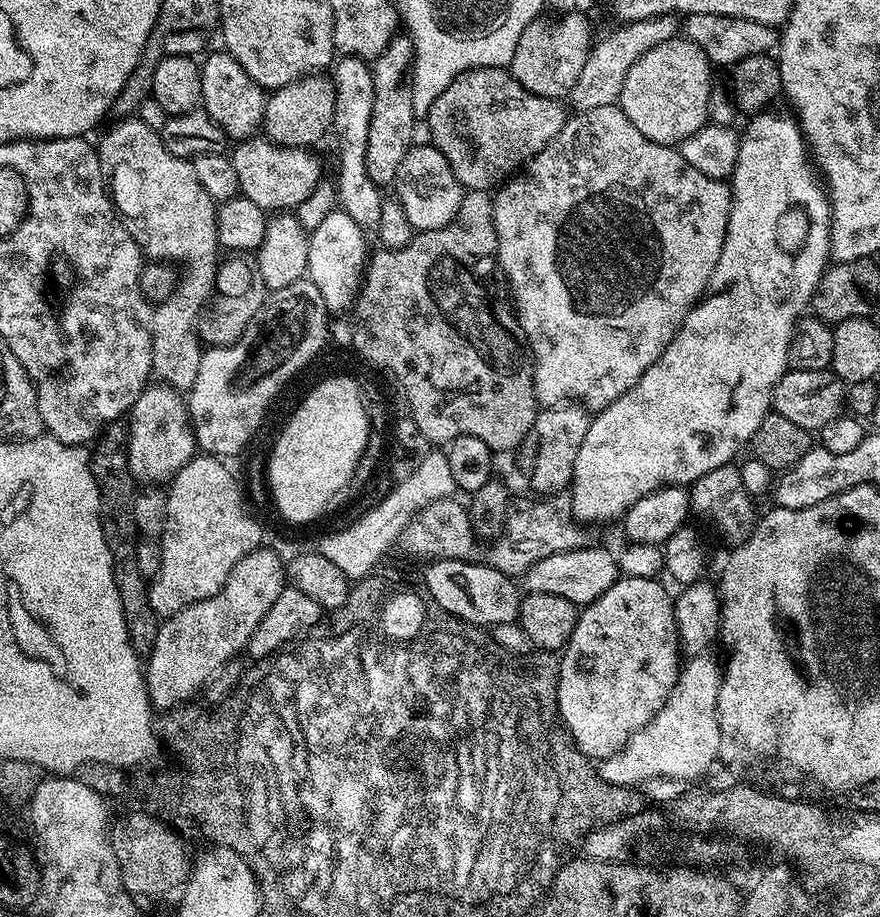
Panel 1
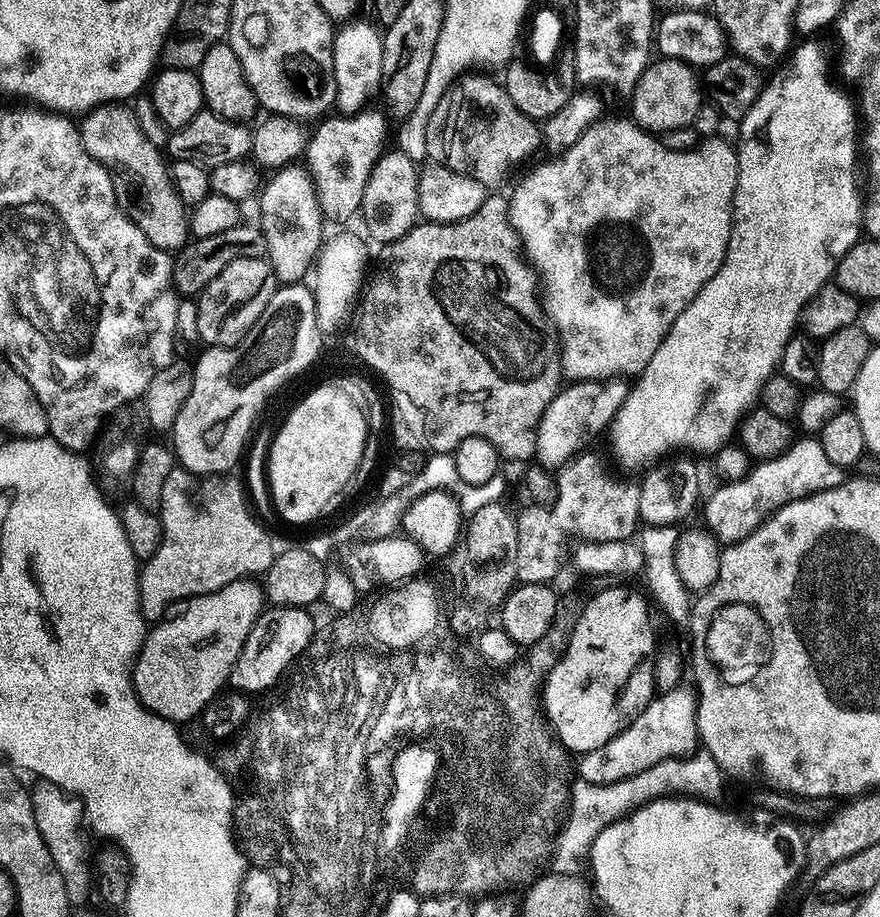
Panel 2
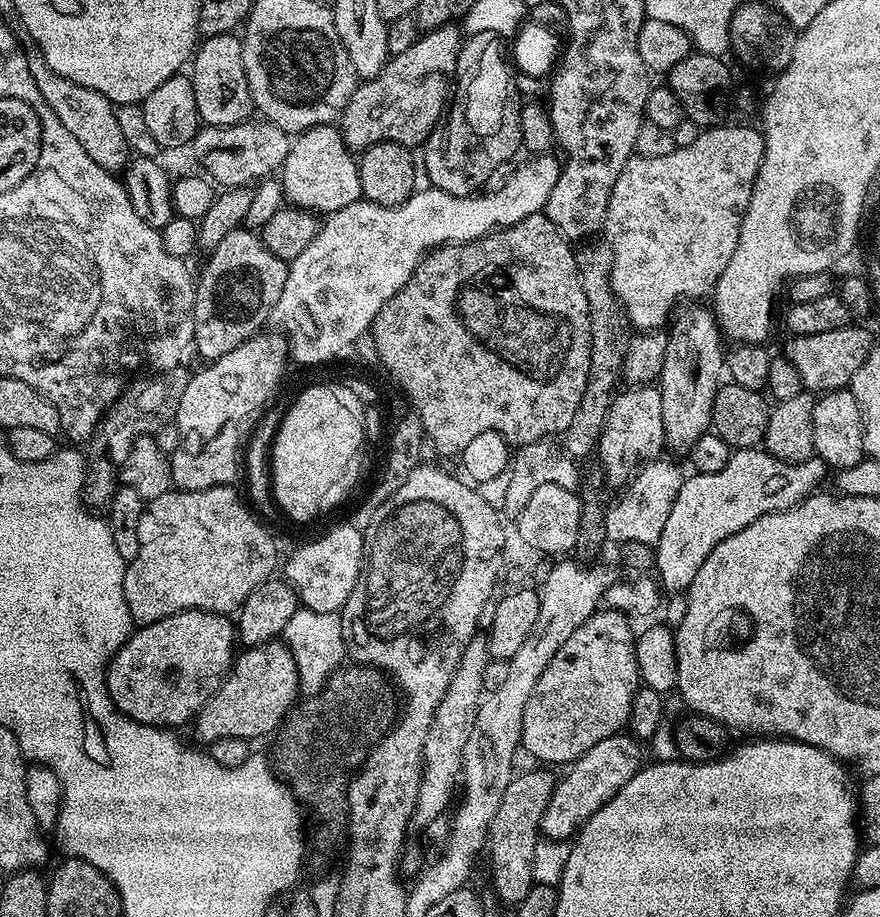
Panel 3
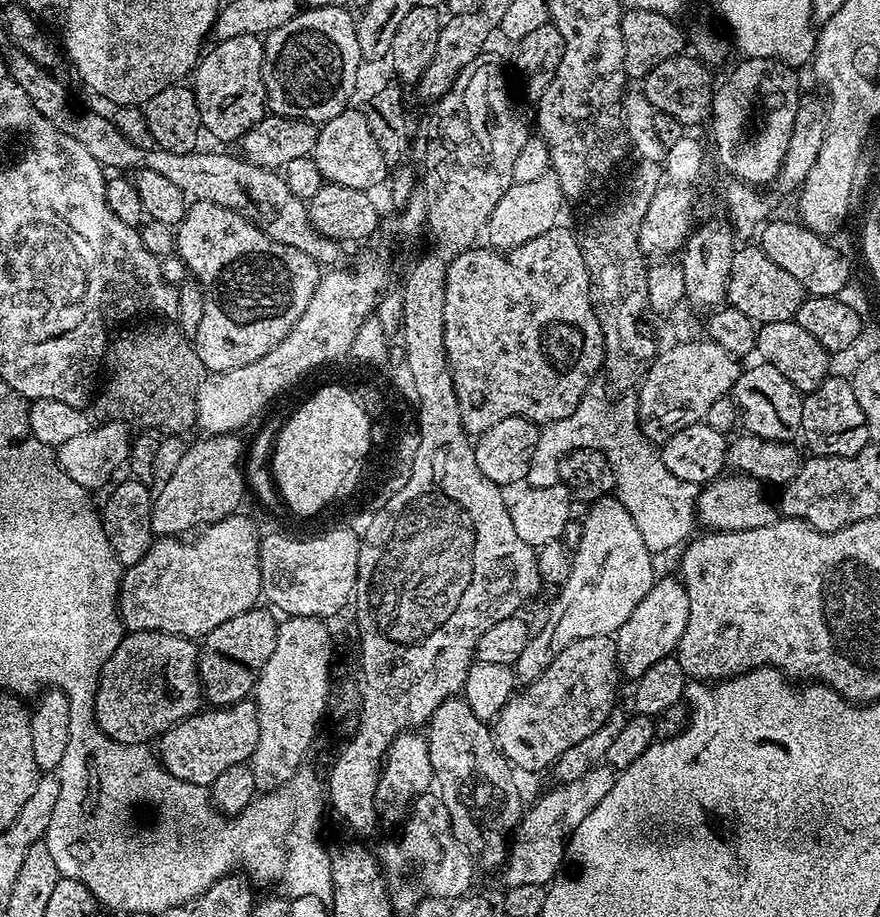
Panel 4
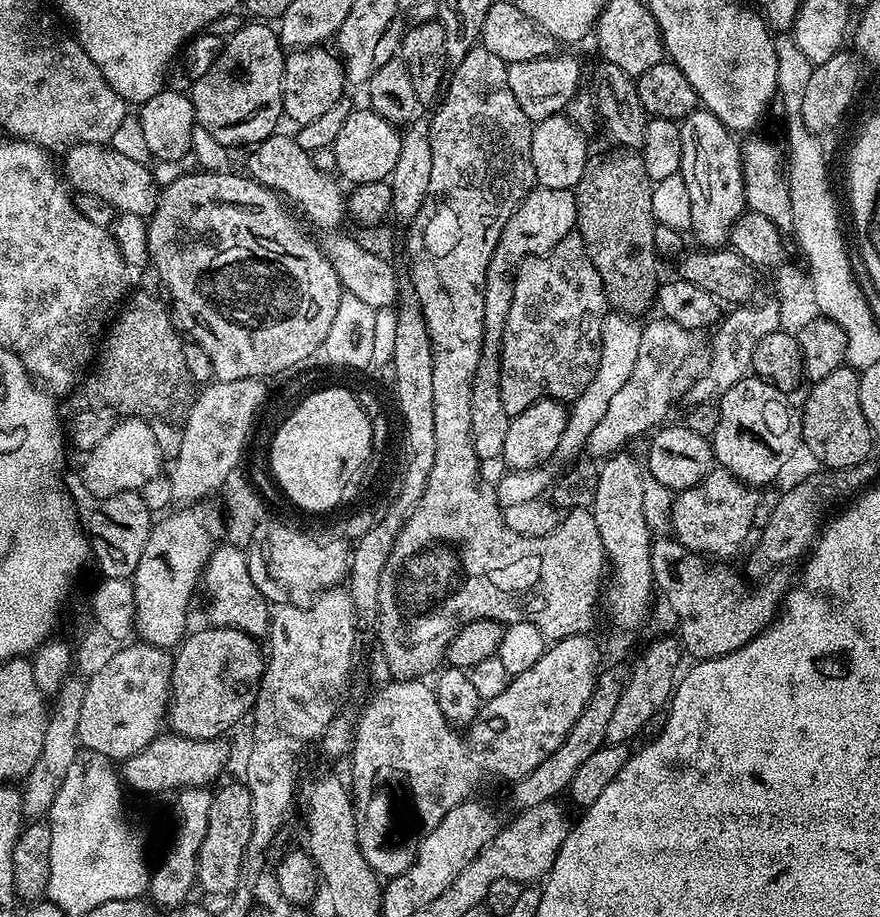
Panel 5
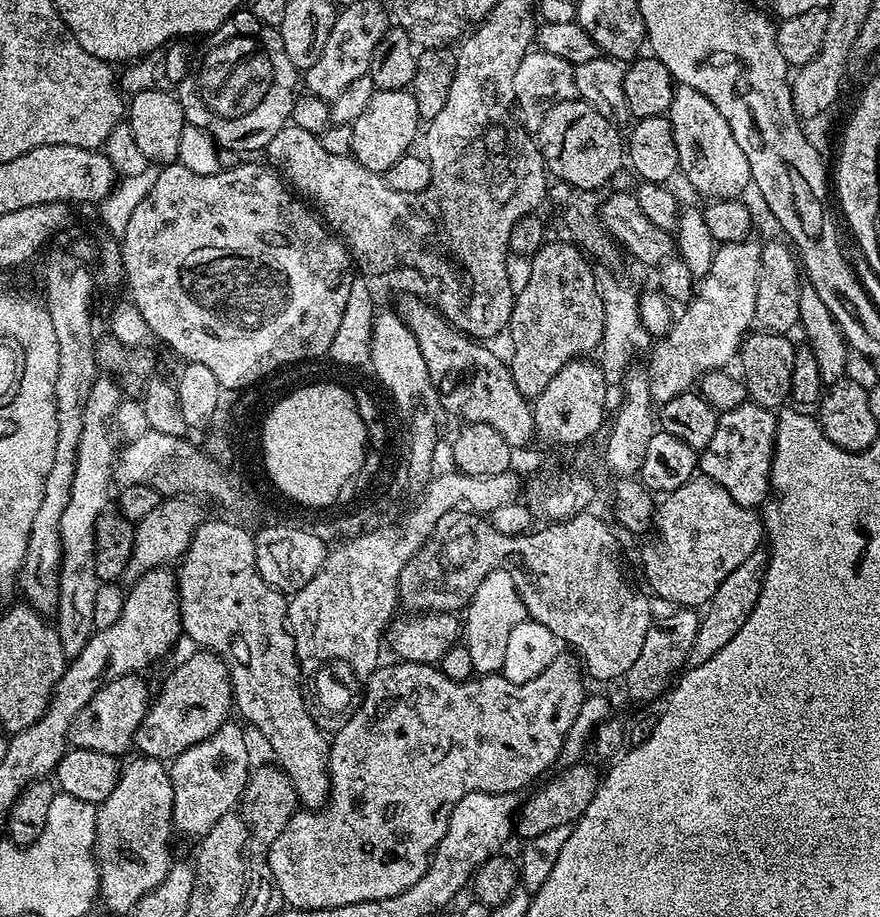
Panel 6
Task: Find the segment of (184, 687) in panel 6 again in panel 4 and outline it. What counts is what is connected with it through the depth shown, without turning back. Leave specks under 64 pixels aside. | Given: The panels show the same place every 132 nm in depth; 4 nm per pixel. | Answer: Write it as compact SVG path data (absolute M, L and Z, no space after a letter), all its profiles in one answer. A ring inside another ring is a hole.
M257 606L238 614L238 618L222 622L218 630L210 630L210 634L203 637L198 648L198 667L202 696L209 705L231 706L247 701L247 696L249 699L253 695L262 666L266 666L266 658L270 658L274 651L278 627L277 617L263 607Z

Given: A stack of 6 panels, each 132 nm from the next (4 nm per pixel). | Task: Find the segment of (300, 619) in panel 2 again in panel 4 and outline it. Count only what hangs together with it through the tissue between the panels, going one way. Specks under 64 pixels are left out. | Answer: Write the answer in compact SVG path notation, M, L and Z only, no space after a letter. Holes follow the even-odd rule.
M243 703L233 704L231 706L212 706L207 710L201 710L187 716L180 724L174 725L170 730L166 730L158 738L160 752L158 748L158 760L163 764L164 769L174 778L182 782L199 784L201 786L211 786L214 778L222 774L222 770L228 770L235 764L243 764L251 761L256 743L258 742L258 718L256 717L255 707L248 706L244 712Z

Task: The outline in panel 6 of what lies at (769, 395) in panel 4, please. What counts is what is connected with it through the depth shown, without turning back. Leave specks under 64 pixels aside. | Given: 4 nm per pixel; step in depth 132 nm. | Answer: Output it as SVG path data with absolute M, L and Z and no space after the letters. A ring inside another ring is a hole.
M745 402L734 409L721 411L717 430L710 444L699 453L698 468L738 502L743 508L759 509L770 495L770 470L776 449L777 413L761 404Z

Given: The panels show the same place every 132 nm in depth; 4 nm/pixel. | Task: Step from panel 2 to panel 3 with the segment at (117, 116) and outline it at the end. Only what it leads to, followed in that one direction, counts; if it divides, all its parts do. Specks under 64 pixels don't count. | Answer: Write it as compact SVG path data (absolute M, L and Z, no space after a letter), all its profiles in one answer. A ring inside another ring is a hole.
M32 50L27 55L32 77L42 92L46 106L50 106L50 110L58 114L58 122L62 122L62 126L66 126L66 130L70 130L70 134L78 138L82 150L86 150L86 154L90 154L94 162L98 162L113 174L119 173L129 163L130 149L118 127L116 105L98 94L98 90L83 88L78 86L78 82L70 82L70 78L54 74L39 51Z

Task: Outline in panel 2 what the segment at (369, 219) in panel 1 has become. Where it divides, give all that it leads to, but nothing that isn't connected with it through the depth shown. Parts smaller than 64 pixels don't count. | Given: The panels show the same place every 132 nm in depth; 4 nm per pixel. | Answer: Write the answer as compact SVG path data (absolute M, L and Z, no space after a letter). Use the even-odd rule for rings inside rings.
M349 19L335 29L332 37L334 54L335 107L341 115L349 115L365 109L368 100L383 85L382 62L384 61L384 38L381 29L371 19Z

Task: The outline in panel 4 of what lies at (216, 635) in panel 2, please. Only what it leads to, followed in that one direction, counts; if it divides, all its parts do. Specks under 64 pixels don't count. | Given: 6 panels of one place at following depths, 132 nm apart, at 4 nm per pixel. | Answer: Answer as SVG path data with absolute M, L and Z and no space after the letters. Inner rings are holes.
M128 632L121 639L118 650L114 650L114 654L110 654L110 658L104 663L100 680L96 683L96 725L111 740L123 744L147 745L166 730L180 724L187 716L201 711L201 708L198 648L187 636L175 636L165 632Z

